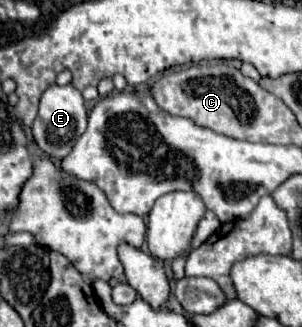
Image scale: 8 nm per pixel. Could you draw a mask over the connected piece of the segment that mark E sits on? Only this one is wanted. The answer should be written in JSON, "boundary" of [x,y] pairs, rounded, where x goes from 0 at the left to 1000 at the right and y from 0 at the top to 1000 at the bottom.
{"boundary":[[[222,257],[222,263],[162,263],[129,312],[129,349],[109,373],[109,422],[123,434],[123,446],[169,483],[202,489],[215,483],[235,453],[248,446],[248,434],[262,428],[262,416],[281,404],[288,391],[288,336],[281,336],[281,306],[268,294],[268,281]]]}

